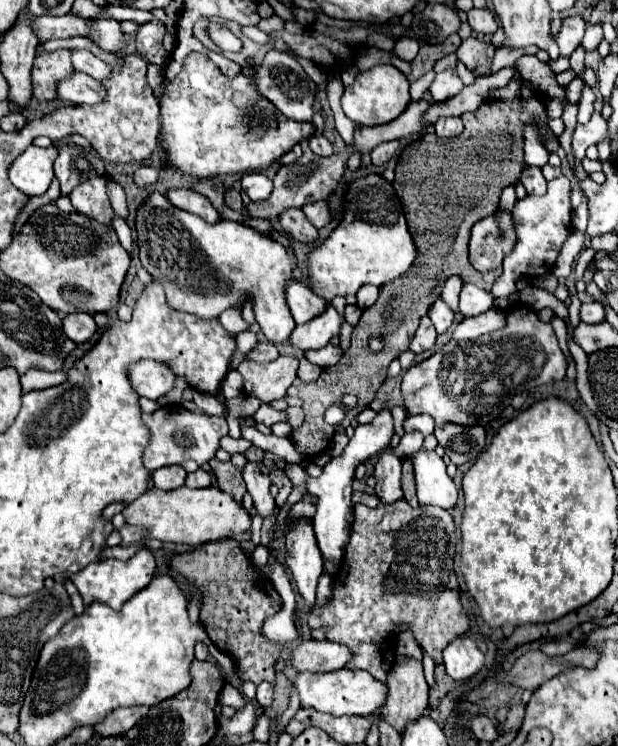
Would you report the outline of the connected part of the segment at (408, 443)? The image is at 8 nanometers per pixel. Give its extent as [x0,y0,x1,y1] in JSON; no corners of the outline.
[396,431,424,457]

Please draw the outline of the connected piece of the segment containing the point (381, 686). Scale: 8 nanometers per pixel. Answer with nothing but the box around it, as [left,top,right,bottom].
[294,669,388,717]

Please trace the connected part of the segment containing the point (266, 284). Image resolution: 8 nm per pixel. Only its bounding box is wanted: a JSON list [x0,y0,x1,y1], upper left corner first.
[136,191,298,343]

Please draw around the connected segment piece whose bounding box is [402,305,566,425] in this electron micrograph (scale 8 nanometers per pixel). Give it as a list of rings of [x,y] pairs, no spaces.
[[[514,305],[508,311],[506,329],[482,335],[474,341],[450,339],[430,359],[424,359],[422,363],[416,363],[414,367],[410,367],[402,379],[404,409],[410,415],[428,413],[436,423],[488,425],[492,419],[496,419],[502,413],[504,407],[510,405],[514,395],[518,395],[522,391],[530,391],[536,385],[560,381],[560,379],[564,379],[564,375],[566,375],[566,359],[558,345],[552,325],[542,323],[532,309],[528,309],[524,305]]]

